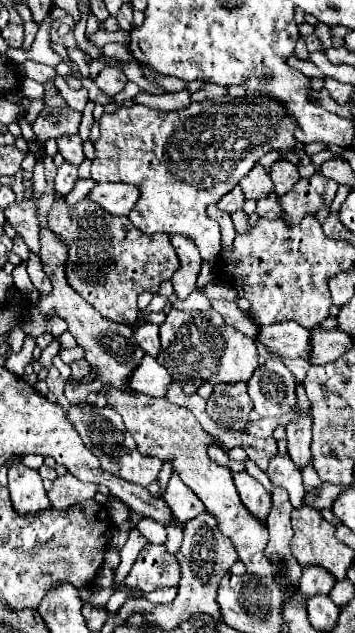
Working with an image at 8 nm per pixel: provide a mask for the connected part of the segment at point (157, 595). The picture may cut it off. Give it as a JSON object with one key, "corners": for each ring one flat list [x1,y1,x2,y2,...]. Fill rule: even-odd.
{"corners":[[176,587,158,589,158,591,152,591,152,593,146,593,144,597,146,597,148,601,152,601,152,603,172,603,174,597,176,597]]}

